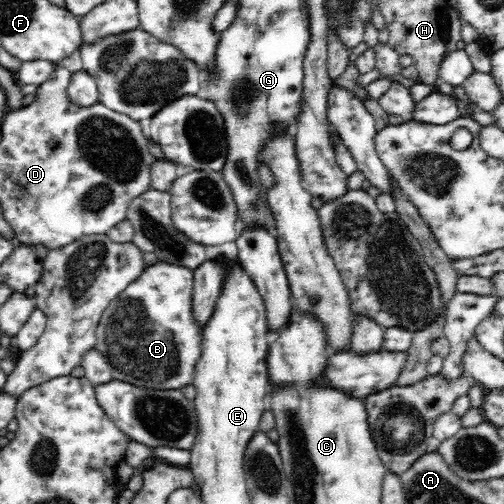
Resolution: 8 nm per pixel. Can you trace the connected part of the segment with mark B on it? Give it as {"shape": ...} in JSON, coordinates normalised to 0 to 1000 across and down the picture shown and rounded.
{"shape":[[[315,518],[308,526],[292,526],[282,548],[254,563],[254,571],[214,603],[190,651],[190,694],[222,726],[228,754],[302,774],[357,774],[377,766],[389,750],[389,722],[403,698],[407,647],[385,629],[383,536]]]}

